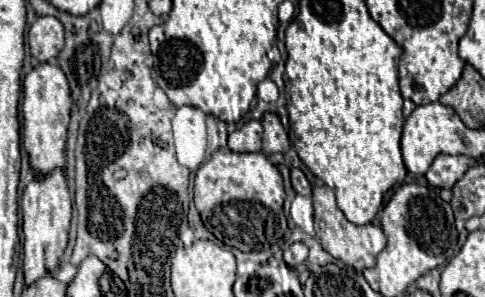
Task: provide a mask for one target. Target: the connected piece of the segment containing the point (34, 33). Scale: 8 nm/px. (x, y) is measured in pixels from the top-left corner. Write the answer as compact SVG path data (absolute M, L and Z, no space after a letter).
M37 16L29 28L29 46L33 58L39 62L53 62L63 48L63 24L55 16Z

